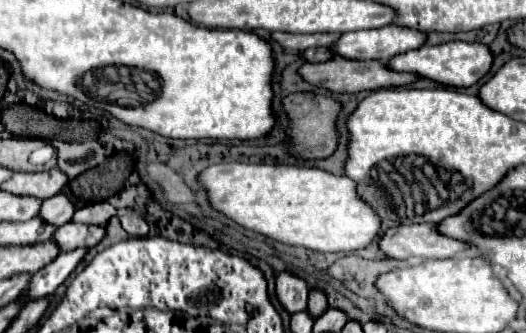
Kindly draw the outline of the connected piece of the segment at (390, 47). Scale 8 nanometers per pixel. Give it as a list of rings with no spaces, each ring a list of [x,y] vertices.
[[[393,24],[393,26],[343,34],[335,42],[335,46],[331,46],[331,50],[343,58],[387,62],[401,52],[421,48],[425,42],[427,42],[425,32],[417,32]]]

